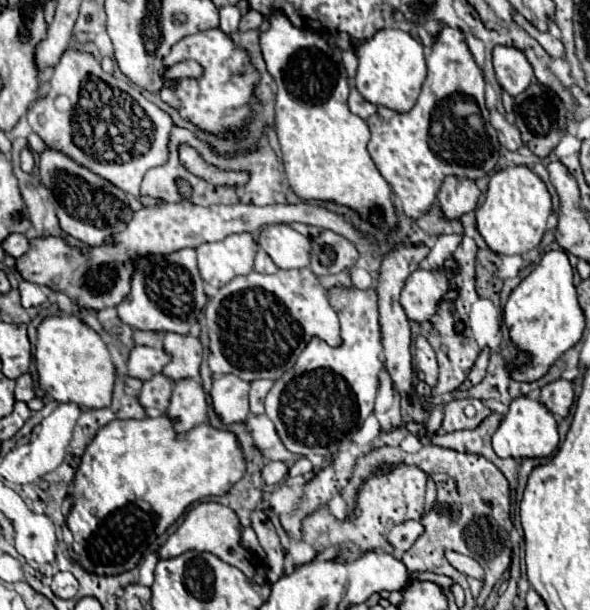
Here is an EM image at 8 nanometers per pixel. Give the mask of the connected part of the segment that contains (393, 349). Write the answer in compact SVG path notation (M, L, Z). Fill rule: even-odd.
M407 245L407 247L397 247L393 251L389 251L383 259L381 259L381 267L379 267L379 275L377 275L377 285L375 285L375 291L379 295L379 323L381 323L381 329L383 329L383 347L385 347L385 367L387 367L387 373L391 377L391 383L393 383L393 389L397 393L403 393L407 395L407 399L411 401L411 393L413 393L413 385L411 385L411 379L413 379L413 367L411 367L411 351L409 351L409 345L411 345L411 329L409 329L409 319L399 303L399 295L401 295L401 289L407 281L407 277L419 267L421 259L425 259L429 253L429 247L427 245Z

